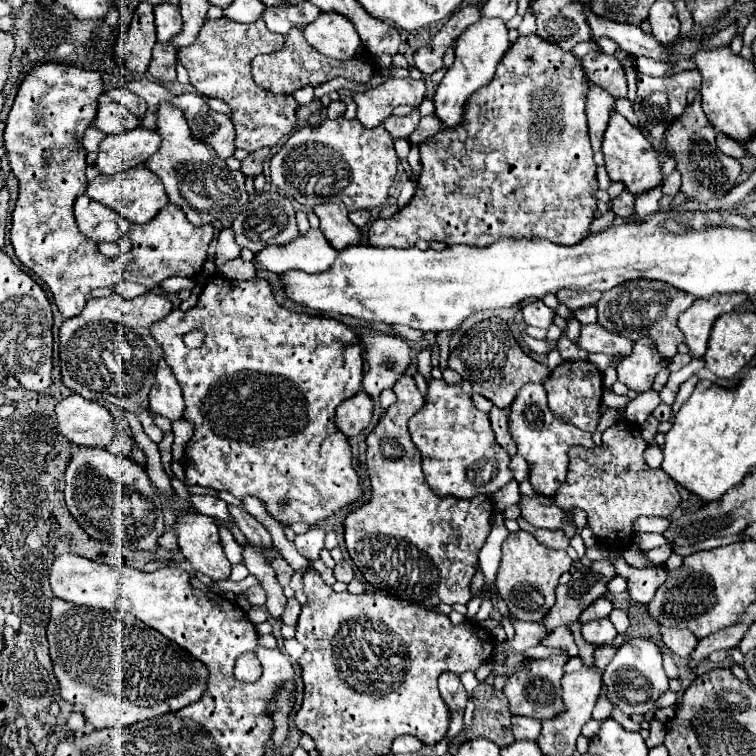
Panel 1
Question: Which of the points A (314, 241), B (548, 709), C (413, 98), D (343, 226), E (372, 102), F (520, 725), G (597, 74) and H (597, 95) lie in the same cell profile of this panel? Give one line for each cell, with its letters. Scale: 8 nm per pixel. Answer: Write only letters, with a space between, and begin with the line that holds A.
A
B
C E
D
F
G
H

